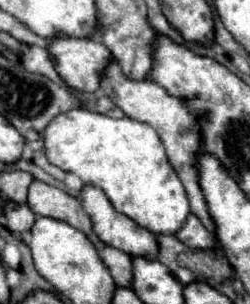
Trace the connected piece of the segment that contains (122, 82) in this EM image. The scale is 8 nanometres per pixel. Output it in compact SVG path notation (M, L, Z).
M113 58L107 66L105 66L105 74L101 78L101 94L109 96L129 118L151 124L155 128L155 132L159 134L165 150L167 150L167 158L173 166L173 170L177 172L179 180L183 182L185 190L187 190L187 198L191 204L191 214L195 214L209 232L215 232L215 226L209 218L207 212L207 204L203 198L203 192L199 188L199 176L197 176L197 152L201 148L201 136L197 134L197 120L195 116L187 110L187 106L183 106L183 100L167 94L167 90L163 90L163 86L159 86L153 80L131 80L123 74L121 64Z

